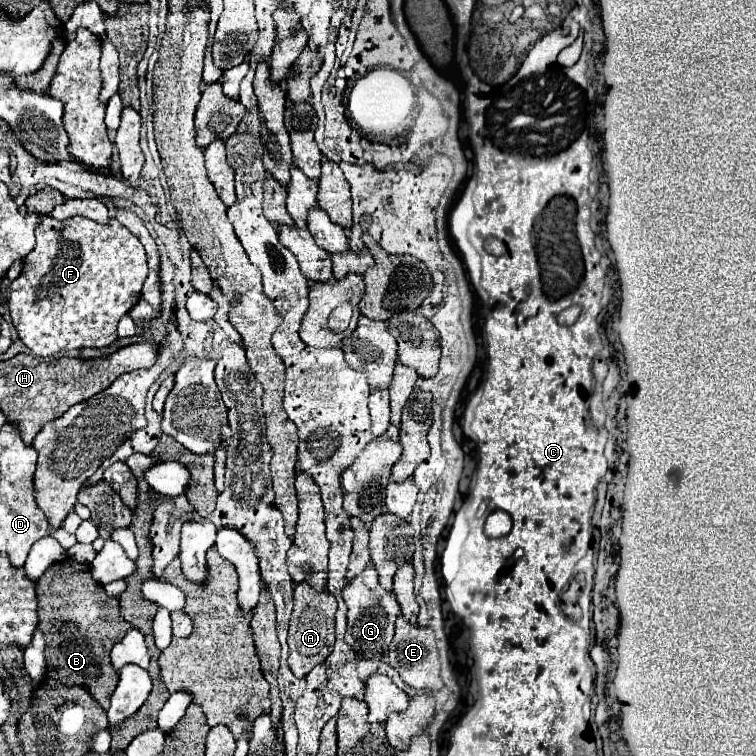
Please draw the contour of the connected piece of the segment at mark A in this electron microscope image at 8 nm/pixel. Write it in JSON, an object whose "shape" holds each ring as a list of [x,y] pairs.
{"shape":[[[296,584],[294,588],[294,610],[290,618],[288,630],[288,666],[294,676],[304,678],[316,664],[324,662],[326,656],[334,648],[334,612],[336,612],[336,596],[332,592],[316,592],[308,584]]]}

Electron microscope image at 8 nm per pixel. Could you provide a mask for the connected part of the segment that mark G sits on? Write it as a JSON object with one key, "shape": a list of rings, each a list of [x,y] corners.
{"shape":[[[370,564],[360,576],[356,576],[344,590],[342,598],[348,606],[348,630],[346,630],[346,644],[366,660],[382,660],[388,654],[388,646],[394,636],[394,622],[400,614],[398,600],[392,592],[386,592],[378,584],[378,574]]]}

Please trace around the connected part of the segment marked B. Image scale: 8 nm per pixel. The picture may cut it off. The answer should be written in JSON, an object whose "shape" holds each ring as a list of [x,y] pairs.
{"shape":[[[66,558],[52,564],[36,582],[38,628],[46,638],[46,672],[50,678],[68,686],[84,686],[100,706],[110,706],[110,696],[118,682],[118,672],[110,666],[110,648],[122,640],[130,624],[118,612],[118,600],[110,598],[92,580],[90,566]]]}

